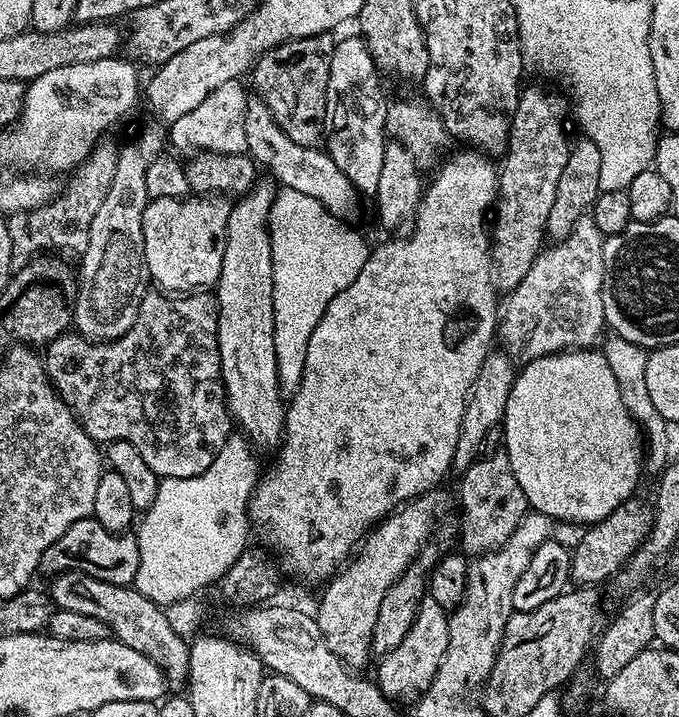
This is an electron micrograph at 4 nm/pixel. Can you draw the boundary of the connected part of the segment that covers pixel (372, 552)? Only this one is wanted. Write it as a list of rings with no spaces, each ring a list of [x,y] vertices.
[[[444,490],[426,492],[415,500],[401,504],[364,537],[348,563],[323,585],[320,605],[314,608],[318,630],[322,630],[326,646],[330,646],[330,650],[338,654],[338,658],[342,658],[349,668],[363,669],[363,664],[370,660],[374,622],[378,619],[382,598],[386,598],[386,590],[398,582],[400,575],[433,539],[436,516],[442,515],[447,508],[448,496]]]

